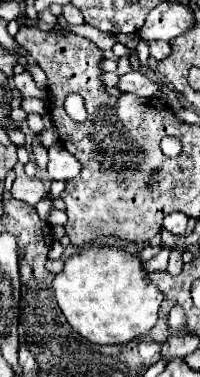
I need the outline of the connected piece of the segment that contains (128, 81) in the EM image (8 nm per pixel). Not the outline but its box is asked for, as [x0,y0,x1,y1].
[118,71,158,97]

